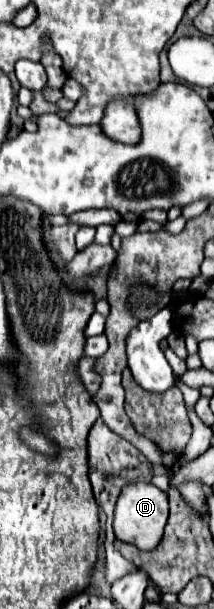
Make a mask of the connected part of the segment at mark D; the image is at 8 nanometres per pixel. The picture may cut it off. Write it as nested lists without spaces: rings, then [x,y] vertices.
[[[132,482],[132,484],[124,486],[124,490],[120,492],[120,498],[116,502],[116,510],[114,510],[114,532],[116,532],[118,540],[134,544],[140,550],[152,550],[164,534],[166,520],[168,520],[166,492],[162,492],[154,484],[146,484],[146,482]]]

